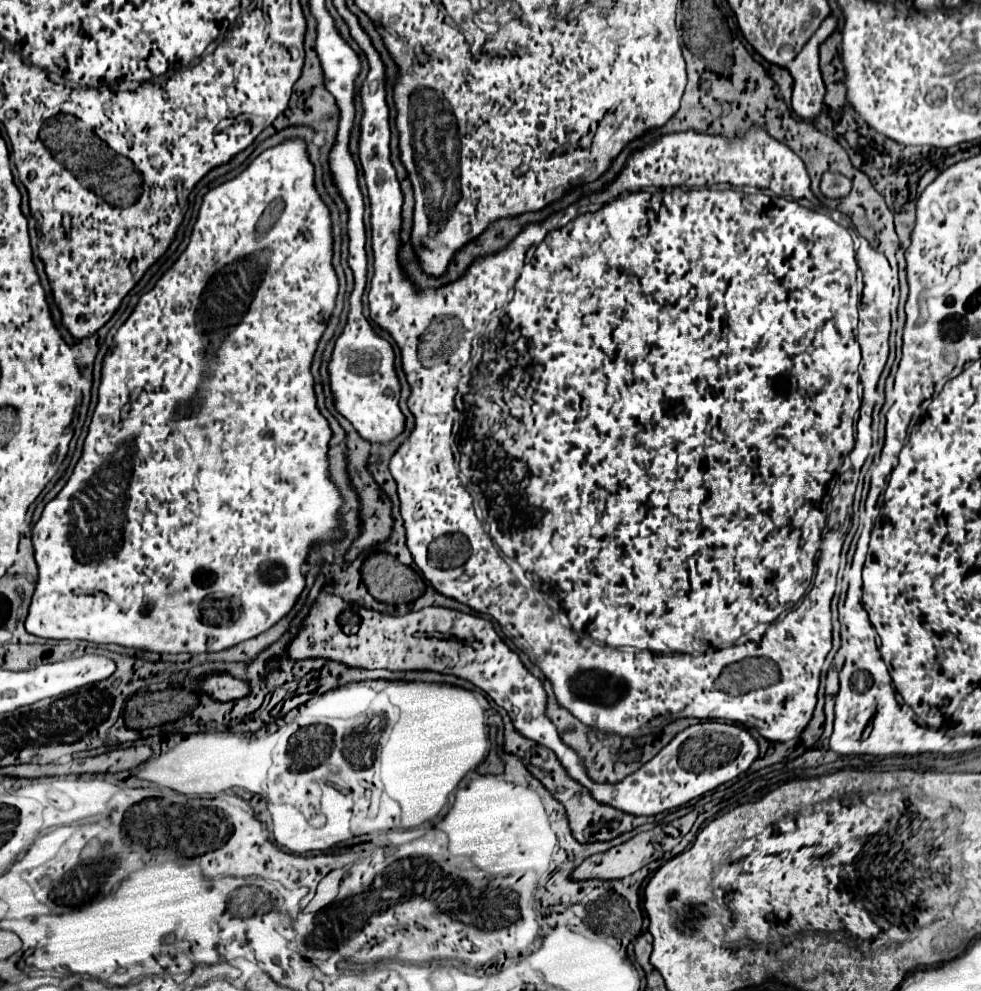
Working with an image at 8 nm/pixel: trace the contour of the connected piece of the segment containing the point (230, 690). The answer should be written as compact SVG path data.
M210 674L206 678L206 682L202 684L202 690L208 692L212 698L216 700L222 700L222 702L228 702L228 700L238 700L242 696L248 694L248 684L238 680L238 678L232 678L228 674Z

